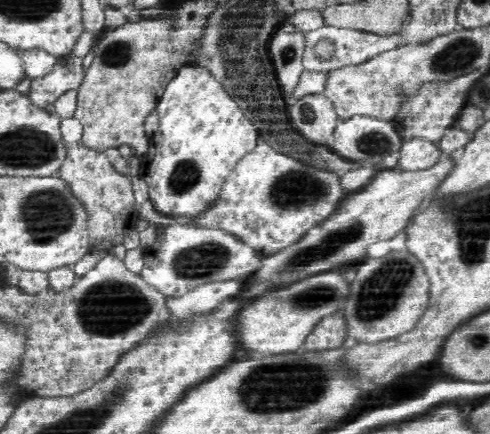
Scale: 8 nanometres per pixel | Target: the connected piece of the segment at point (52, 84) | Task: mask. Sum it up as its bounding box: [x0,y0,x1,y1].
[27,55,85,108]

